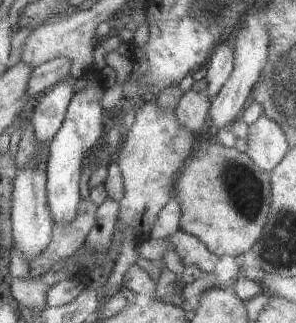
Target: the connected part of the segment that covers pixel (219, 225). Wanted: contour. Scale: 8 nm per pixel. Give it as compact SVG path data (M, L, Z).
M197 140L196 150L193 155L189 155L181 167L181 171L177 174L175 178L175 183L173 183L174 197L177 199L177 203L181 205L181 225L180 230L183 232L193 235L196 239L199 239L205 247L217 256L229 256L236 258L241 254L249 252L255 243L261 239L263 231L265 231L265 225L267 225L267 217L269 217L269 203L271 203L271 179L269 172L262 171L253 163L251 157L248 157L246 153L240 153L236 148L229 149L223 145L212 142L212 141L200 141Z

